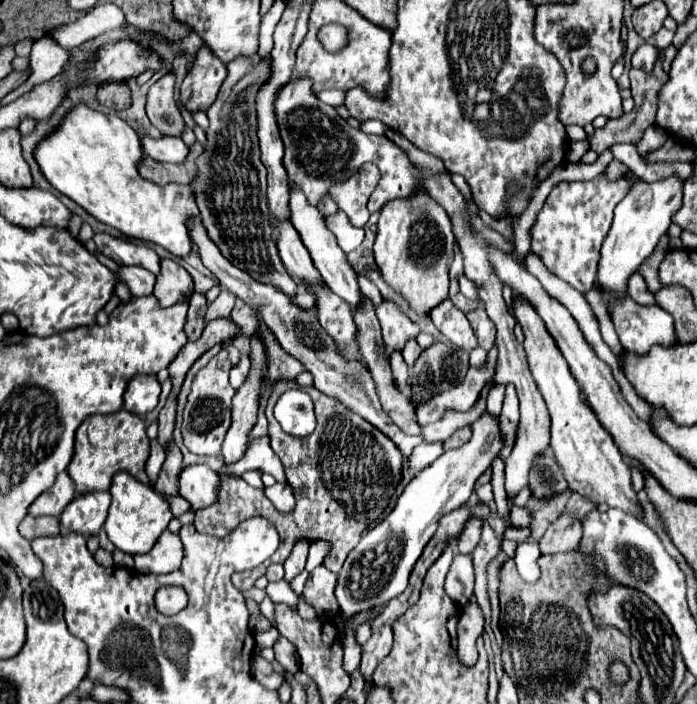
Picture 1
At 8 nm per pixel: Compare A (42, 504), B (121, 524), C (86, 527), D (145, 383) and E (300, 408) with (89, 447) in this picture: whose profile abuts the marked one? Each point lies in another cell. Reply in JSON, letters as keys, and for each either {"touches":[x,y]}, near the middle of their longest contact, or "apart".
{"A":{"touches":[72,481]},"B":{"touches":[131,475]},"C":{"touches":[92,491]},"D":{"touches":[132,412]},"E":"apart"}

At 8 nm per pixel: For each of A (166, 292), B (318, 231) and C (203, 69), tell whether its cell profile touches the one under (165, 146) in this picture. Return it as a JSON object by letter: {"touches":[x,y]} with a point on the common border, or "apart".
{"A":"apart","B":"apart","C":"apart"}

